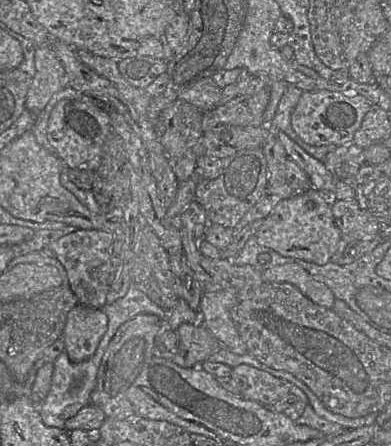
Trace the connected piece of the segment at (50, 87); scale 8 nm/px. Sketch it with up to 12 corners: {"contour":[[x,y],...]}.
{"contour":[[37,46],[25,109],[38,115],[68,85],[49,46]]}

